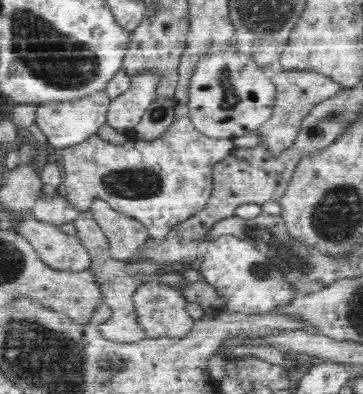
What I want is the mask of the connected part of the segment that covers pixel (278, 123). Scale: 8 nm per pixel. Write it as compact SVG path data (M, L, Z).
M275 68L272 70L271 78L271 83L275 87L274 114L255 131L260 132L260 136L262 136L262 141L258 143L259 147L264 147L269 157L278 157L282 151L285 151L296 141L302 122L306 119L306 115L318 105L318 102L334 97L336 93L344 90L345 87L321 73L306 70L281 70Z

